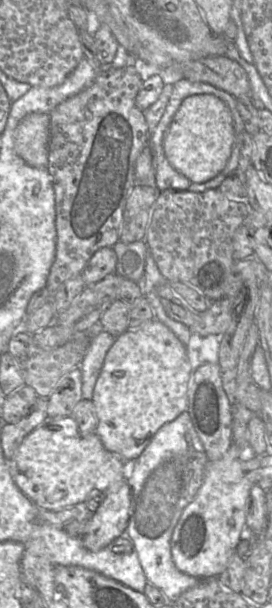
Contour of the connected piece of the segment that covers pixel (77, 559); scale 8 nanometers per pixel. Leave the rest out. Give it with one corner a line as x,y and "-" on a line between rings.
126,534
119,536
103,549
93,553
79,552
66,544
62,546
44,544
44,546
47,550
47,556
50,557
55,567
57,565
78,566
93,570
138,592
143,592
148,583
134,544

